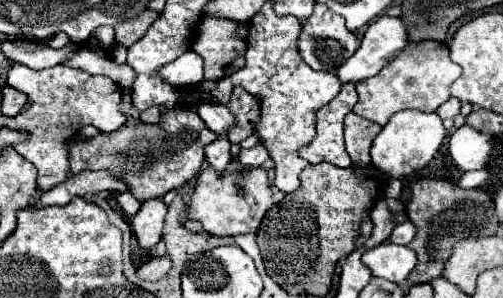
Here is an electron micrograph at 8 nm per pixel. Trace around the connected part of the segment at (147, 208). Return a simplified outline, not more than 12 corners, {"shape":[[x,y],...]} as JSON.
{"shape":[[163,199],[141,203],[131,219],[141,249],[161,241],[167,205]]}

